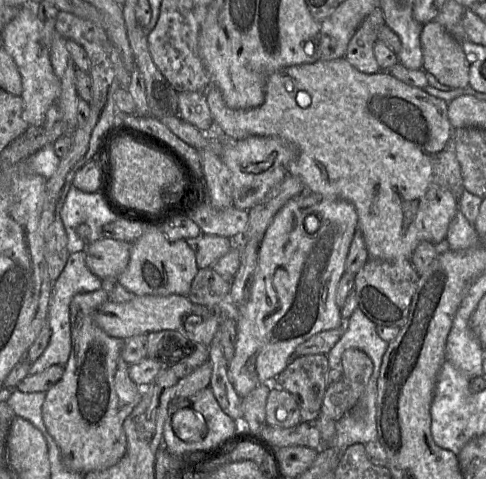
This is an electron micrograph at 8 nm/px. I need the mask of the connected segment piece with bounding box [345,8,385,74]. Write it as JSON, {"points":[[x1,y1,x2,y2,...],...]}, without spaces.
{"points":[[377,8,364,19,349,41,345,59,362,73,375,74,382,71,374,55,374,43,384,24,383,12]]}

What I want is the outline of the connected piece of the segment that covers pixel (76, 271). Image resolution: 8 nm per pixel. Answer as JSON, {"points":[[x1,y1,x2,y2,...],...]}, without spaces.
{"points":[[84,251,71,253,67,263,52,284,48,308,47,324,51,329,49,343,43,353,30,365,29,375,42,372,52,365,65,365,72,349,71,323,69,305,73,297,79,293,91,292,102,288,102,279,93,274,86,265]]}

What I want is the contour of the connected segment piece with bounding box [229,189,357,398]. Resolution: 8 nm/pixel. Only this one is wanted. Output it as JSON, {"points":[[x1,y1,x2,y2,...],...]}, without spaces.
{"points":[[308,190,290,199,273,217,258,249,257,267,247,302,239,306,237,322,237,339,234,356,229,365,229,378,240,397,247,396,260,384,271,384,287,367,294,357,296,348,317,333,343,327,344,322,339,306,336,303,338,283,346,271,346,258,354,233,357,230,357,213,352,203,342,199,327,198]]}

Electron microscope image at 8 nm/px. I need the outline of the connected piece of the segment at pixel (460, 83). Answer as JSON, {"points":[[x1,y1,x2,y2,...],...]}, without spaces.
{"points":[[436,20,423,26,420,42,426,73,453,89,469,86,470,64,461,43]]}

